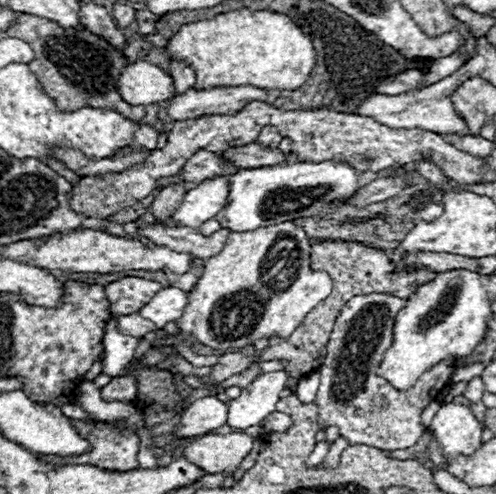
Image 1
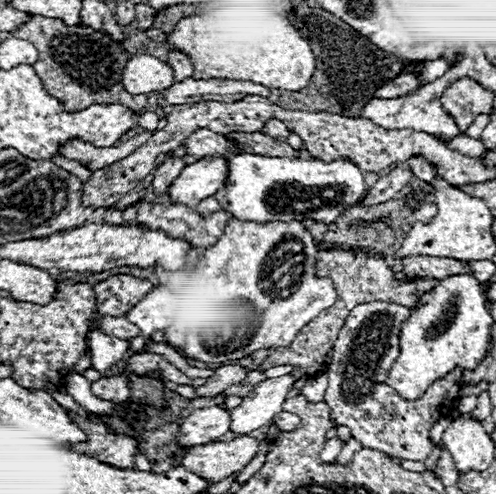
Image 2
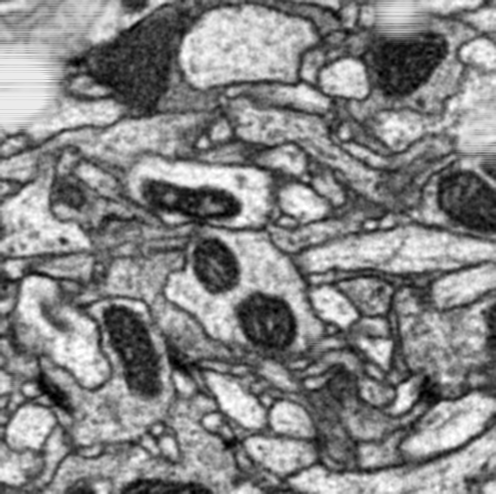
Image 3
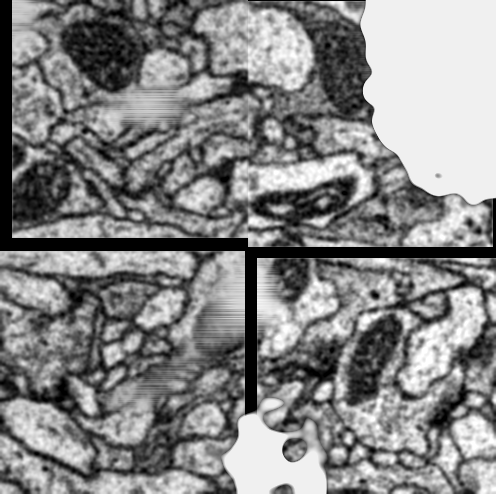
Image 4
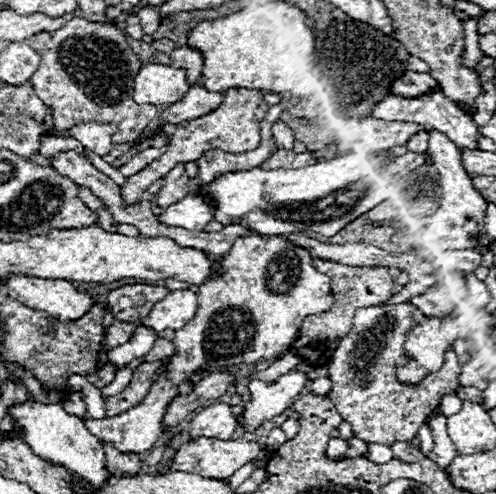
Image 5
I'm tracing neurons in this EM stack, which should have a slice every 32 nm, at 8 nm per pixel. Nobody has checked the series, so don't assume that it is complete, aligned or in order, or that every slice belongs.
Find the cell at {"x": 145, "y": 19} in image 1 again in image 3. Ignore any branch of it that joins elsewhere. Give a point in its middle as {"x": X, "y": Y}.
{"x": 347, "y": 14}

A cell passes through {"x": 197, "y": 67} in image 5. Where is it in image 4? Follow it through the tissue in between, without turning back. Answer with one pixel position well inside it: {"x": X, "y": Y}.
{"x": 194, "y": 48}

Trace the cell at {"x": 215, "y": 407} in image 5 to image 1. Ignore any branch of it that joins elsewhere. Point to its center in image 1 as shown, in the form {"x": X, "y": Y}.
{"x": 207, "y": 413}

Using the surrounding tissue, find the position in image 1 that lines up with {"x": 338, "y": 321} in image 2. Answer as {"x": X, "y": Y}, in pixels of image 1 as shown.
{"x": 334, "y": 312}

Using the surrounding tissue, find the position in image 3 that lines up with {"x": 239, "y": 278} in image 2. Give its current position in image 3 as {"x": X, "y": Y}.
{"x": 256, "y": 275}

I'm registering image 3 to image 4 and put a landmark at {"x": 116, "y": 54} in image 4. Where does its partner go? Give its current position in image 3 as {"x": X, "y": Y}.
{"x": 390, "y": 63}

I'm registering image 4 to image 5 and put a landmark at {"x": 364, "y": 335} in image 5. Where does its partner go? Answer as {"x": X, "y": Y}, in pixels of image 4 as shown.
{"x": 368, "y": 340}

